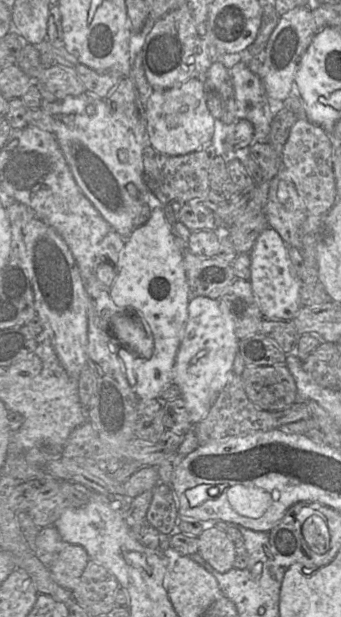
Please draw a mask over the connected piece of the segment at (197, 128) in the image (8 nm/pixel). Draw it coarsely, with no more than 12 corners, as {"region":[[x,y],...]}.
{"region":[[204,80],[153,90],[147,143],[185,155],[211,143]]}

